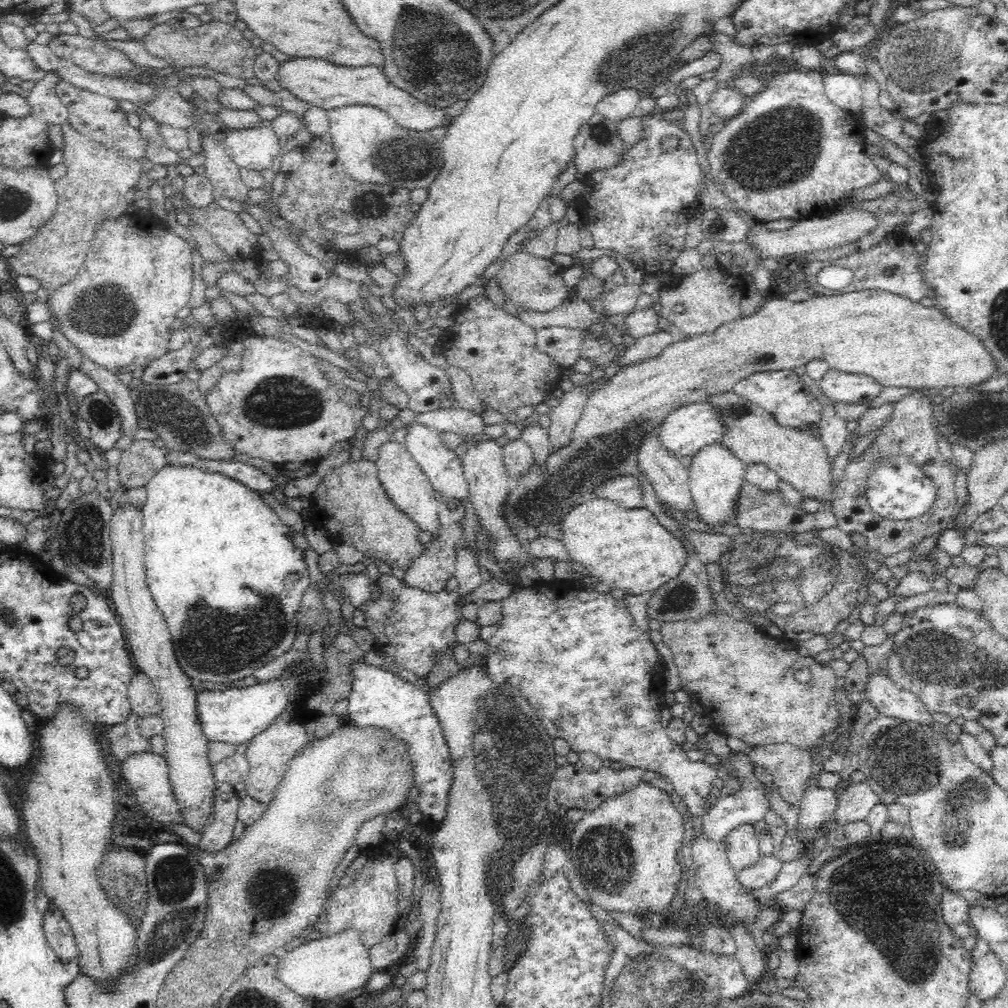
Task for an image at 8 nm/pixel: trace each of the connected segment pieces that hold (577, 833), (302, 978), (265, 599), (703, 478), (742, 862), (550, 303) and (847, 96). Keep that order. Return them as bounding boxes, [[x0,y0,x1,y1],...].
[[569,781,685,918],[275,930,373,1003],[142,466,311,683],[689,442,746,526],[724,825,760,871],[495,252,567,312],[824,71,863,114]]

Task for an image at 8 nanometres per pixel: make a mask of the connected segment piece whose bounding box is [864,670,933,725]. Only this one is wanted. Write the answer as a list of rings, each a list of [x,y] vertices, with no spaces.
[[[884,672],[872,674],[868,678],[865,687],[864,697],[872,703],[872,706],[878,711],[879,715],[886,717],[899,718],[911,723],[920,723],[931,725],[933,714],[930,713],[926,706],[913,694],[900,689]]]

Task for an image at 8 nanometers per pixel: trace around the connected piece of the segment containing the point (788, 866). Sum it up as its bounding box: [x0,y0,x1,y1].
[747,852,815,899]

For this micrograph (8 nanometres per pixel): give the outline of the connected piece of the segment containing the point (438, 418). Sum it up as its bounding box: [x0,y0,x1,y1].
[414,407,486,438]

